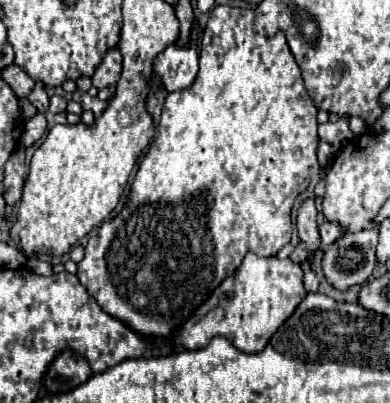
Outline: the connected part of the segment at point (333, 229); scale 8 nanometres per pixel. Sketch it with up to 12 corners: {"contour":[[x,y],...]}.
{"contour":[[333,223],[319,227],[321,243],[319,249],[325,251],[341,235],[341,227]]}

